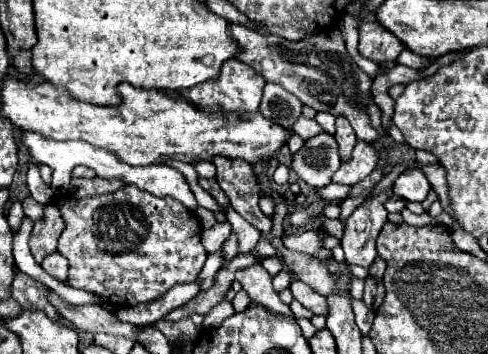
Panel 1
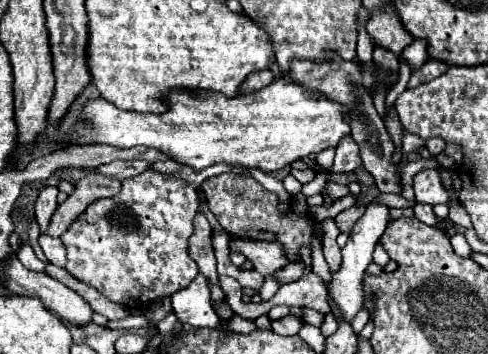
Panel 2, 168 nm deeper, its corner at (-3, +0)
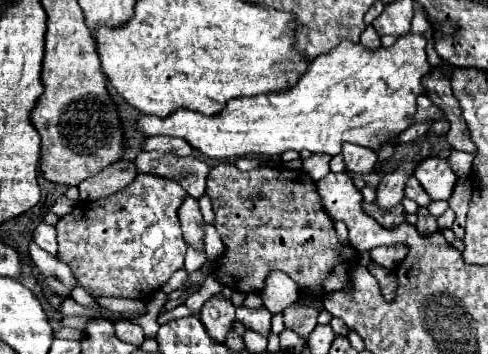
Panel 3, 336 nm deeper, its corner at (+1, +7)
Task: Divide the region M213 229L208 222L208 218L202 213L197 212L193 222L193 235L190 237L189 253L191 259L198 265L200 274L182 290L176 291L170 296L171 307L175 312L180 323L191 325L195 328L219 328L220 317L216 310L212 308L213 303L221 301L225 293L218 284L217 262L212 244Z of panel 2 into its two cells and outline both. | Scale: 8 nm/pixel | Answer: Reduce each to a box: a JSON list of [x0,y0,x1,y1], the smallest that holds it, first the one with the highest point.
[[189,212,225,303],[170,274,220,328]]

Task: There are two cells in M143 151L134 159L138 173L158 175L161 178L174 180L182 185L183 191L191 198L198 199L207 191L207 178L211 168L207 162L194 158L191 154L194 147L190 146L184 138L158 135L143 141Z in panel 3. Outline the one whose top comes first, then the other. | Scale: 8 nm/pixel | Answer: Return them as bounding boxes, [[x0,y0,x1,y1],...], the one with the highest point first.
[[143,135,194,157],[133,151,211,199]]

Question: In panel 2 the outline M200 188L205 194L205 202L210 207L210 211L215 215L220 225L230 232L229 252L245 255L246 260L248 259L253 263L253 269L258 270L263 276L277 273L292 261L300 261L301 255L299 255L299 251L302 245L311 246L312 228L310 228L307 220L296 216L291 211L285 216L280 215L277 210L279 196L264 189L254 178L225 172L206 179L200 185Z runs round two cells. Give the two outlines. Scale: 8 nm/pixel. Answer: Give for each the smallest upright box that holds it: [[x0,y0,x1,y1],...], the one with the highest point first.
[[200,172,312,262],[229,238,290,276]]

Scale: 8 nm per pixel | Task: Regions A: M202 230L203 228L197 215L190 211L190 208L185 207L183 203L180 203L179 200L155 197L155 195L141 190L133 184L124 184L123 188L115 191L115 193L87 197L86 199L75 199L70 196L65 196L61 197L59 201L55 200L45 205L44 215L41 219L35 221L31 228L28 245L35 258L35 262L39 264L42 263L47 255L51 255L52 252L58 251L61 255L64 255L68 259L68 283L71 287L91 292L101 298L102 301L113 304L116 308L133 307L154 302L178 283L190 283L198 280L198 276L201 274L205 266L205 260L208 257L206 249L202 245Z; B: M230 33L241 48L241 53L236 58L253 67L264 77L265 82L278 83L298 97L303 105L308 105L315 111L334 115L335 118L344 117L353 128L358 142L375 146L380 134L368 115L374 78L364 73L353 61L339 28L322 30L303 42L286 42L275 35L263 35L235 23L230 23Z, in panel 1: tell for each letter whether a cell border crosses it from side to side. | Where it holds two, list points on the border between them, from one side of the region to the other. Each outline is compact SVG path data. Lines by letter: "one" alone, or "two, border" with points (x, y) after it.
A: two, border (58, 201), (57, 208), (65, 226), (57, 239), (57, 250)
B: one

